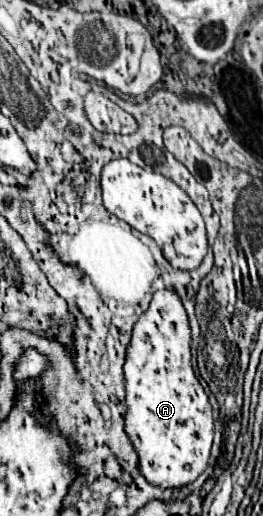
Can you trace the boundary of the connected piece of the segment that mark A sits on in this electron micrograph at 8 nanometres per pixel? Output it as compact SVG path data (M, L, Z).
M166 288L154 292L147 311L136 322L136 326L133 326L132 342L126 352L124 374L126 374L126 406L128 406L126 432L138 452L140 472L152 484L162 488L176 488L194 482L206 468L210 456L214 420L208 396L192 370L190 326L186 310L176 290Z

